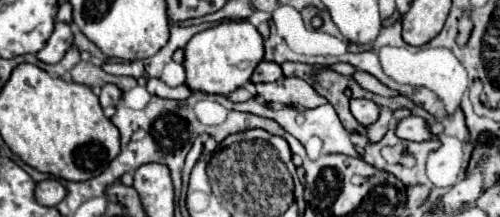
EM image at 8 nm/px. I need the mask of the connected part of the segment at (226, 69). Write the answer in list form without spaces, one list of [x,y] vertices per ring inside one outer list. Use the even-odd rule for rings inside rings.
[[[222,22],[214,28],[208,28],[196,34],[188,46],[184,48],[184,70],[186,70],[186,86],[192,92],[206,92],[206,94],[224,94],[228,96],[236,88],[244,86],[258,62],[264,58],[262,36],[258,30],[248,22]]]

